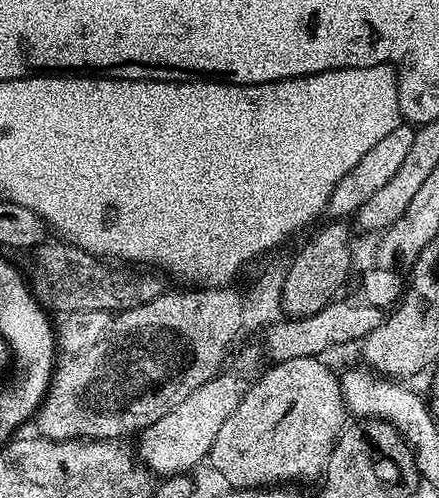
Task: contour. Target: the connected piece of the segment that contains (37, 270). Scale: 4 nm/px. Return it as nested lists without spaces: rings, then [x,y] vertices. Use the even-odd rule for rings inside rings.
[[[43,242],[33,249],[34,265],[28,271],[28,283],[35,298],[51,313],[98,310],[117,314],[144,306],[164,291],[163,277],[153,267],[93,256],[74,244],[50,243]]]

